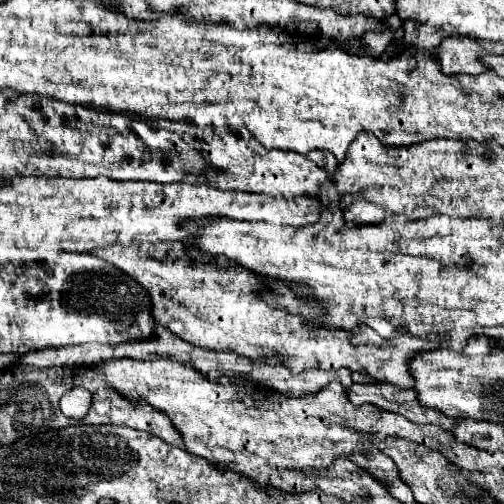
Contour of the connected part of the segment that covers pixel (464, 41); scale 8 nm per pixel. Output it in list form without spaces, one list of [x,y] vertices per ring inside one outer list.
[[[448,38],[448,40],[444,40],[444,44],[436,50],[436,56],[442,64],[442,70],[446,70],[448,74],[480,74],[480,72],[486,72],[488,68],[480,62],[480,54],[483,51],[479,47],[478,41],[482,40],[475,40],[476,46],[474,46],[474,40],[470,40],[470,38]]]

